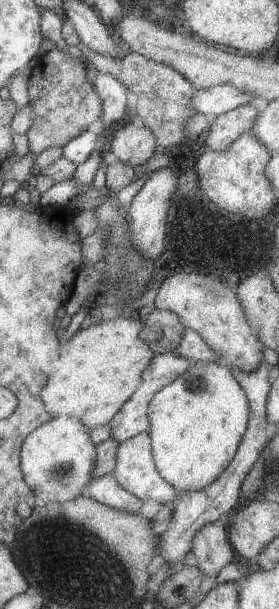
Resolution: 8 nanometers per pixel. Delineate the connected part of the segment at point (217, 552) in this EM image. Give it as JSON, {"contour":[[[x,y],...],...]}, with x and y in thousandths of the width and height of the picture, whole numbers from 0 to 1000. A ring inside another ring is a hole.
{"contour":[[[781,854],[728,862],[706,872],[681,905],[695,926],[731,944],[767,952],[806,928],[835,924],[842,915],[824,878],[806,872],[806,862]]]}

